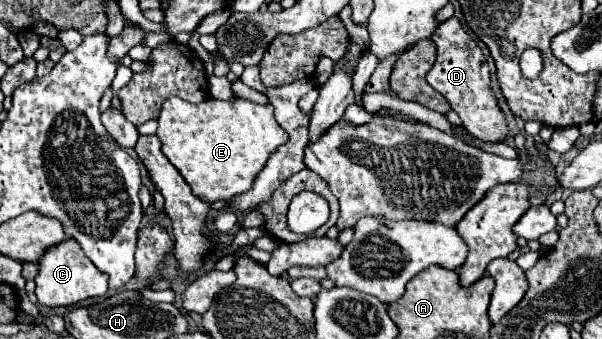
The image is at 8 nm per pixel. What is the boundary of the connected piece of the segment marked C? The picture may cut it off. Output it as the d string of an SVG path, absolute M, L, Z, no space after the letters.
M71 238L45 250L45 254L39 260L39 272L35 276L35 284L37 284L35 288L37 300L47 308L73 306L79 300L103 296L107 292L107 276L99 272L89 258L83 256L79 244Z

